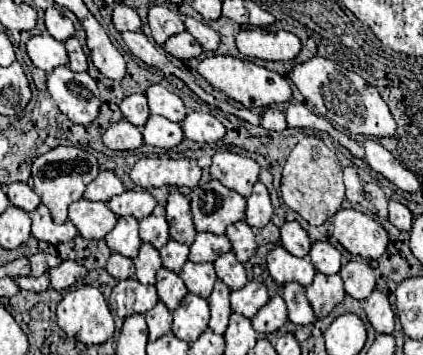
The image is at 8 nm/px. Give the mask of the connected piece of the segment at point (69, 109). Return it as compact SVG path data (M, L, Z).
M57 66L47 76L47 92L59 110L75 124L87 126L99 112L99 90L87 72L71 72L69 66Z

